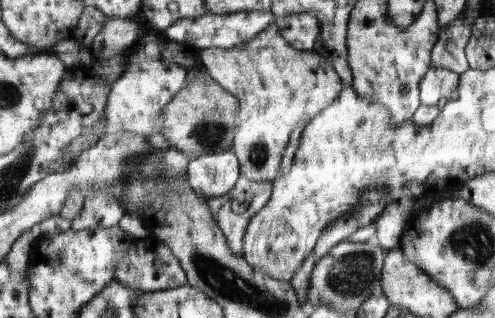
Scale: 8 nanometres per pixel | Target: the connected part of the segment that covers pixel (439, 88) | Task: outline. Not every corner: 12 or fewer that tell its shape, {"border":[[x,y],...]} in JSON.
{"border":[[430,67],[419,81],[419,102],[441,105],[459,85],[459,76]]}

